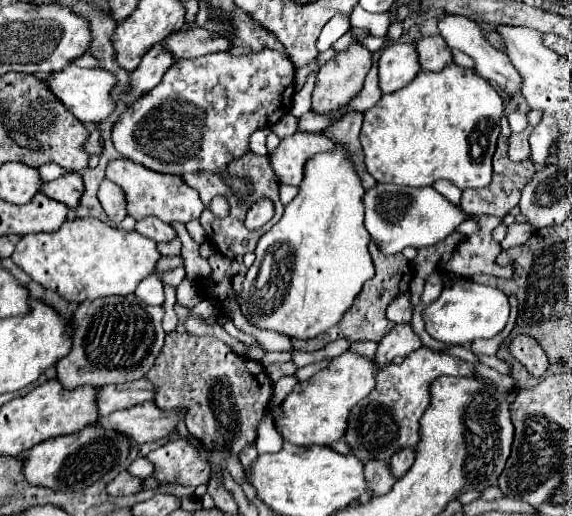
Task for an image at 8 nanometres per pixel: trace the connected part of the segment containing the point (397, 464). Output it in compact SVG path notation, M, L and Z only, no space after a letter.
M407 446L407 448L403 448L403 450L399 450L399 452L393 454L393 458L389 460L393 476L399 478L403 472L407 472L411 468L411 464L415 460L415 452L417 452L415 446Z

